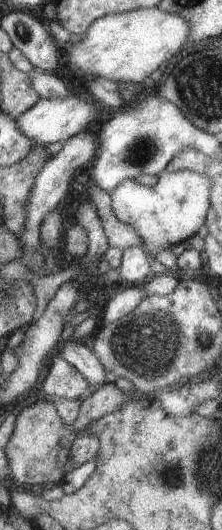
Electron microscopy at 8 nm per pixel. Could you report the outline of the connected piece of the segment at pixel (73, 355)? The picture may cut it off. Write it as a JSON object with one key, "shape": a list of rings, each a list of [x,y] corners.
{"shape":[[[71,339],[60,345],[57,353],[71,366],[74,366],[90,385],[105,384],[104,366],[98,356],[84,344],[77,344]]]}

